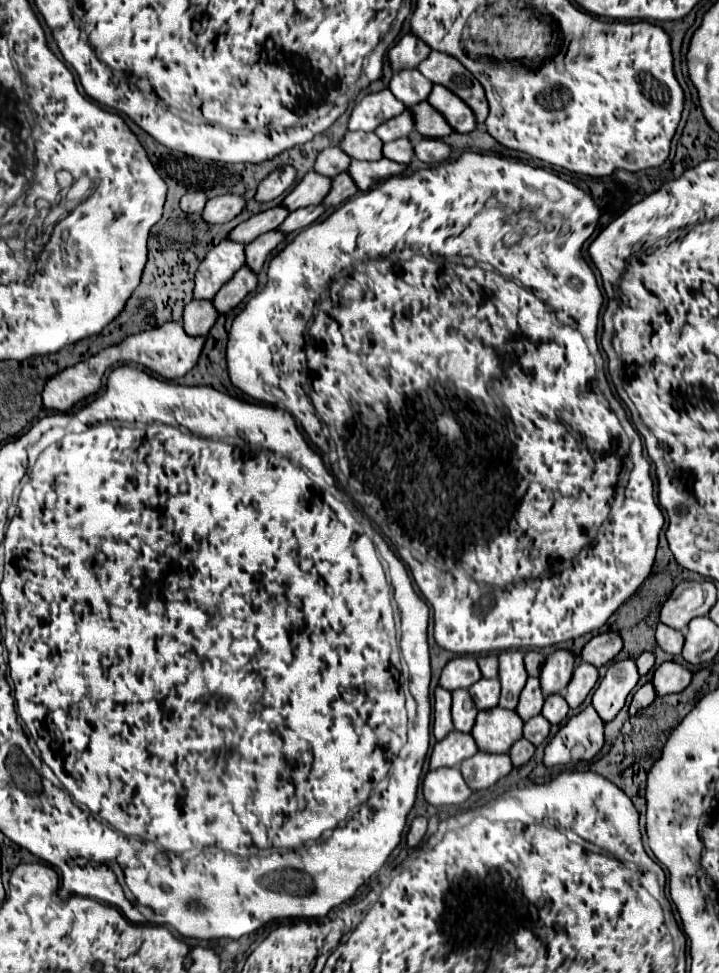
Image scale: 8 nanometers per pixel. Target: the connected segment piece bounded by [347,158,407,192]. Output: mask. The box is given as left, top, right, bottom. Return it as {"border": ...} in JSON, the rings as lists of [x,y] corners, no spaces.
{"border":[[[381,158],[377,162],[361,162],[361,160],[353,160],[347,168],[347,174],[353,178],[355,186],[361,192],[367,192],[371,186],[375,186],[377,182],[391,178],[391,176],[399,176],[403,174],[407,166],[401,166],[397,162],[391,162],[387,158]]]}

